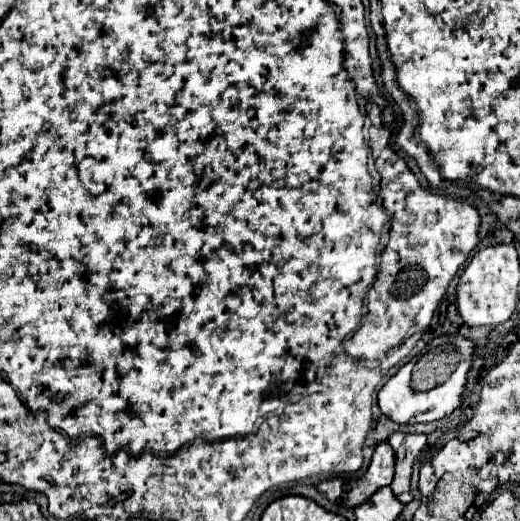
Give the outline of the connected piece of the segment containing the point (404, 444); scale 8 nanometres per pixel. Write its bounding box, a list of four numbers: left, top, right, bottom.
[387,432,427,504]

